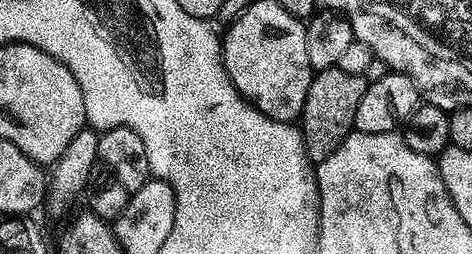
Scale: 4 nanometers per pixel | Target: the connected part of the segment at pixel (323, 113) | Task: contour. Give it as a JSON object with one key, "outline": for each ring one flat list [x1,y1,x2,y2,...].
{"outline":[[337,66,315,71,300,117,302,141,306,143,306,157,311,162,328,158,328,154,332,154,332,150,336,150,340,142,344,142,344,138,354,131,356,106,360,106,360,98,364,98,366,85,364,76,348,74]]}

